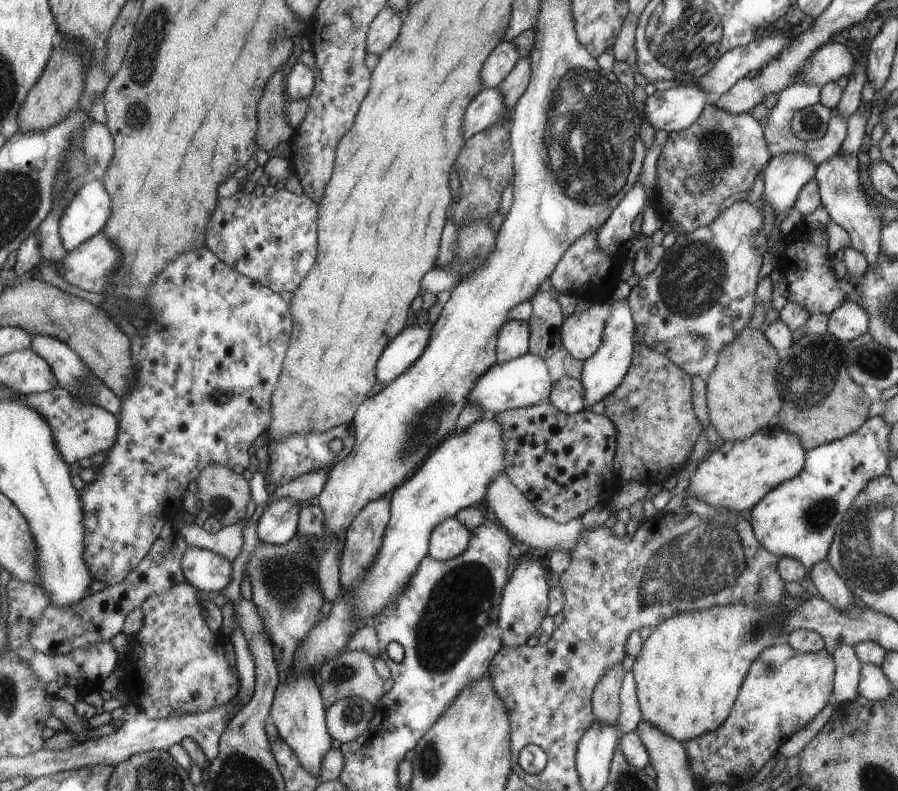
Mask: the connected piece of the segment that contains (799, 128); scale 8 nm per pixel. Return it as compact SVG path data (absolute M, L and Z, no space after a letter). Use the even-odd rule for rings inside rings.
M814 103L795 111L790 119L790 129L799 141L814 141L826 133L832 111L821 103Z

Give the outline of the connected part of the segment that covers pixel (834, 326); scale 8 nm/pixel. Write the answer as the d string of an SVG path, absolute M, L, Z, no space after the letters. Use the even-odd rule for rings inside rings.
M843 301L828 315L827 332L837 340L849 341L867 332L869 317L856 302Z

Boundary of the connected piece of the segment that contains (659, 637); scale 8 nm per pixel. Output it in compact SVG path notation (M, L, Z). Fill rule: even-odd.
M803 591L798 597L787 594L786 600L780 603L756 605L743 601L715 605L698 611L679 611L663 620L643 642L632 664L631 672L642 719L683 744L715 730L733 710L734 700L754 660L767 647L786 642L786 636L782 633L782 619L787 619L791 609L801 607L810 598Z

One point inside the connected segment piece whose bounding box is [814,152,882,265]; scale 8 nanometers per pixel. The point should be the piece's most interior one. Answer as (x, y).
(836, 177)

